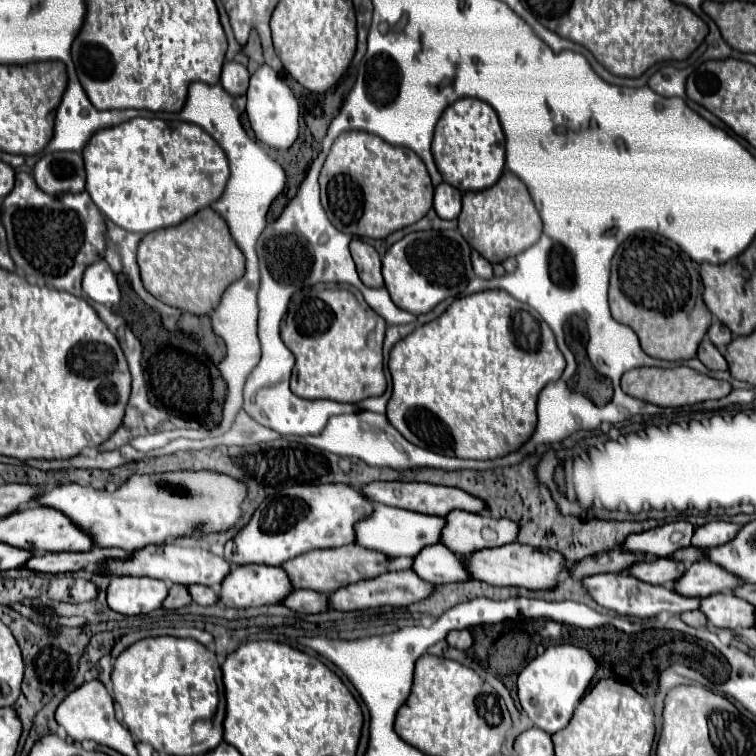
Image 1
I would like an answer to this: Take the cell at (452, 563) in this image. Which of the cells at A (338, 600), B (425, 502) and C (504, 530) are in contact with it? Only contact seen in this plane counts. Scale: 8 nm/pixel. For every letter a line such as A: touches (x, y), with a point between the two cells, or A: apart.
A: touches (423, 578)
B: apart
C: touches (452, 550)

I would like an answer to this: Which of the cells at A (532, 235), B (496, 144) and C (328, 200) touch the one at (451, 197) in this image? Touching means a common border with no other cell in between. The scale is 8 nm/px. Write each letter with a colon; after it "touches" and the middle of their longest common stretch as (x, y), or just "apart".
A: touches (461, 206)
B: touches (453, 186)
C: touches (433, 197)

